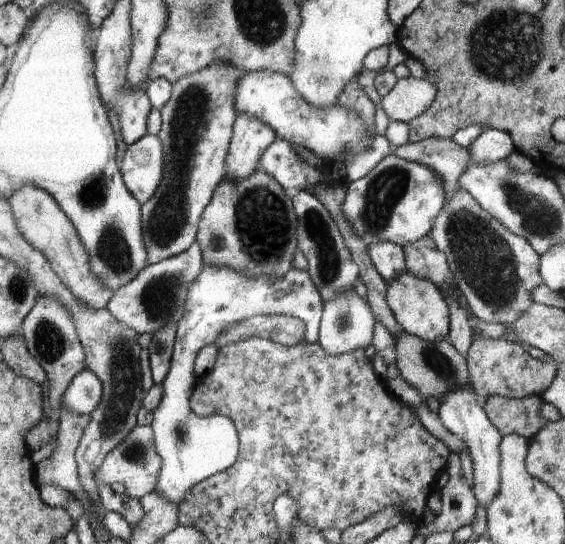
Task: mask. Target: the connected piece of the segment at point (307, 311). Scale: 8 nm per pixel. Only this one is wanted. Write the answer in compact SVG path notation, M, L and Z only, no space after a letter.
M204 263L192 287L188 287L184 315L177 325L173 343L170 369L161 383L162 401L158 409L152 412L151 427L156 453L162 459L162 469L158 473L155 491L164 495L164 499L178 505L194 485L230 469L236 463L239 453L239 435L231 419L223 415L198 417L189 406L190 392L196 381L194 361L199 351L206 345L215 345L218 335L222 335L228 325L234 325L240 319L253 315L294 316L306 326L305 342L316 343L319 340L324 304L308 270L298 271L292 266L284 277L260 275L256 279L230 267Z

